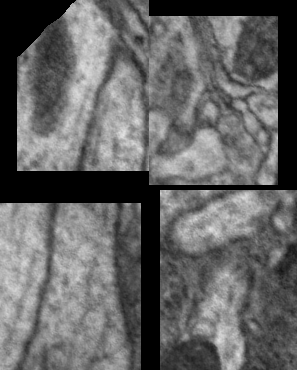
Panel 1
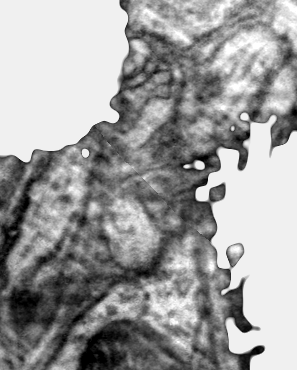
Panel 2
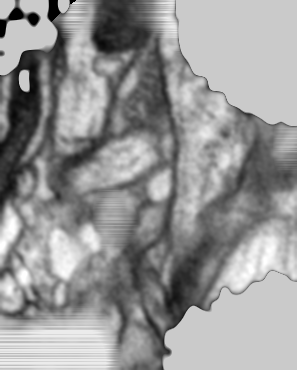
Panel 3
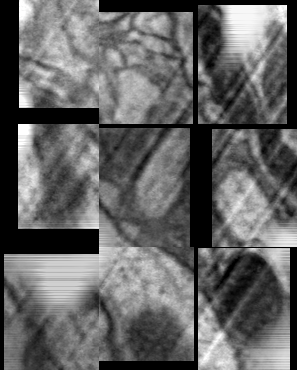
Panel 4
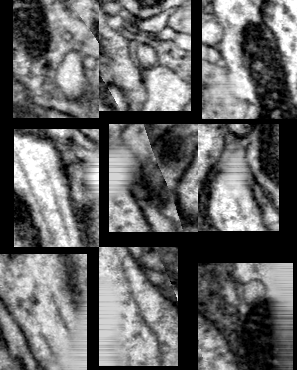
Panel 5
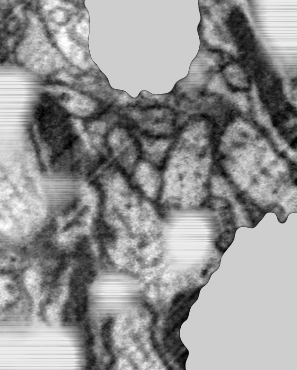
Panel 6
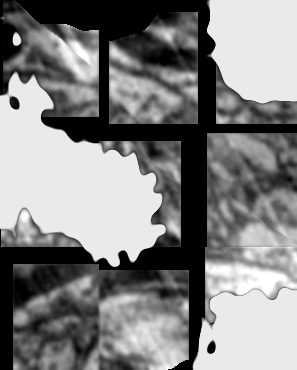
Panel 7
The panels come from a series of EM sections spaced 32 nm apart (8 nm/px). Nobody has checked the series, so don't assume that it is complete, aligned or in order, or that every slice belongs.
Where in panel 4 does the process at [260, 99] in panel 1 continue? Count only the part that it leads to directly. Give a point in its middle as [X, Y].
[149, 20]

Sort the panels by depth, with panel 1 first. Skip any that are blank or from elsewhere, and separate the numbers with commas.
1, 5, 4, 3, 6, 7, 2

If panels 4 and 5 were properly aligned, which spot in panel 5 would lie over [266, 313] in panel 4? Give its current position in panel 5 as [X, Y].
[283, 360]

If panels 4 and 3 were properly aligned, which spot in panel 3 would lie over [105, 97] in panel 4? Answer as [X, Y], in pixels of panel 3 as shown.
[95, 270]

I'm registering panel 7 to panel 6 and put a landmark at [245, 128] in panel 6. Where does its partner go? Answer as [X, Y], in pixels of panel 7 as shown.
[161, 95]

